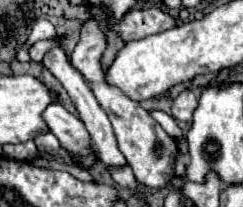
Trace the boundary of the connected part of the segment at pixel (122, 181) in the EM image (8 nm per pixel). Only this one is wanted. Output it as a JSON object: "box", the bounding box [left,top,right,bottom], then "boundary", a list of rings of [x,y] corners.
{"box":[109,166,137,188],"boundary":[[[125,166],[125,168],[109,168],[109,170],[111,170],[111,174],[113,174],[113,180],[115,180],[119,186],[135,188],[137,180],[135,180],[135,176],[133,176],[133,172],[131,172],[129,166]]]}

